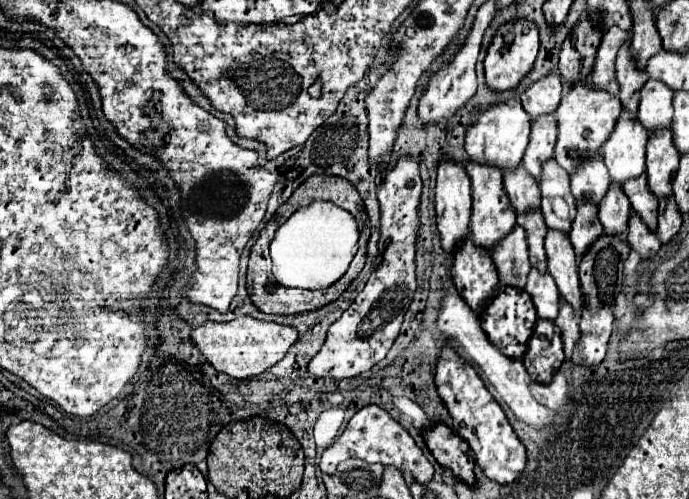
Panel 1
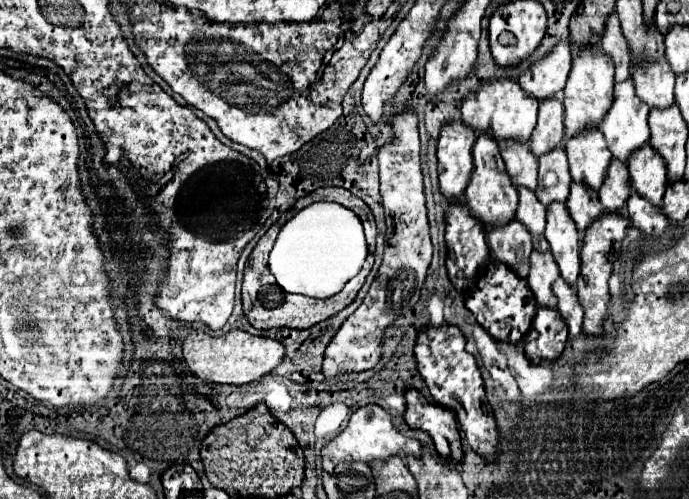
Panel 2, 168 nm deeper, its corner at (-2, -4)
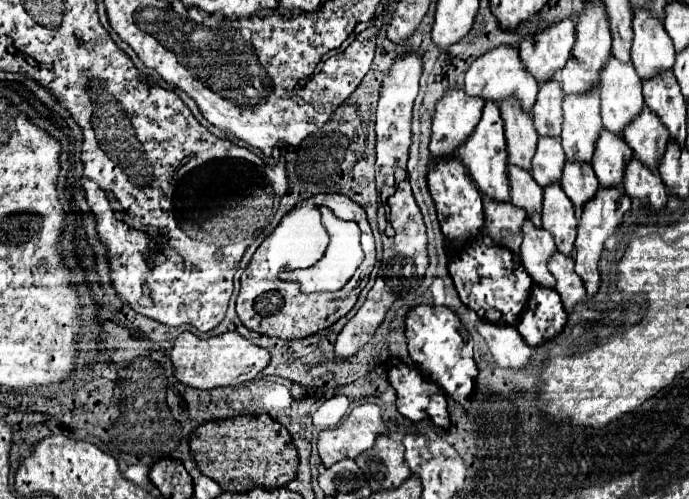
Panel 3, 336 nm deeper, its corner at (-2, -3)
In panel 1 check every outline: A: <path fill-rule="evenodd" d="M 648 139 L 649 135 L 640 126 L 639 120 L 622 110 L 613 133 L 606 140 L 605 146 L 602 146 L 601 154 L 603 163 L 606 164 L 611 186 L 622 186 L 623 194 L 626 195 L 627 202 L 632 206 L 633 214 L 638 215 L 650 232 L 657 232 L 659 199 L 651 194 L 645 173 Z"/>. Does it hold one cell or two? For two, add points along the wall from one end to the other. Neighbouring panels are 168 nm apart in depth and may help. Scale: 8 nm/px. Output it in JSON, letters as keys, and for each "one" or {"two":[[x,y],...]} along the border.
{"A":{"two":[[644,171],[636,178],[630,178],[624,186]]}}

